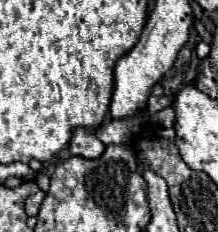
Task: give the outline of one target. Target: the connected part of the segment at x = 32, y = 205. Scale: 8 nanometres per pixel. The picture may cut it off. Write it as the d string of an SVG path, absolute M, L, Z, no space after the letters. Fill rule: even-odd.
M42 191L30 195L30 197L26 199L26 213L28 213L28 215L38 215L38 209L40 209L42 199L44 199L44 193L42 193Z

